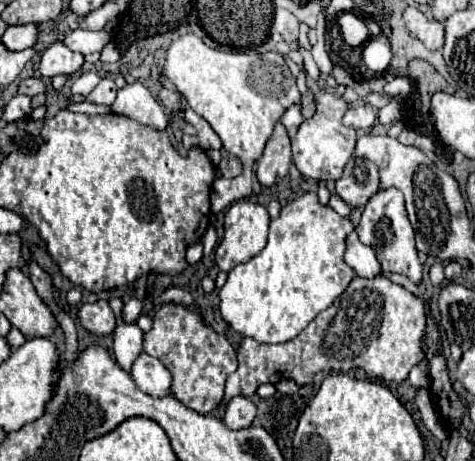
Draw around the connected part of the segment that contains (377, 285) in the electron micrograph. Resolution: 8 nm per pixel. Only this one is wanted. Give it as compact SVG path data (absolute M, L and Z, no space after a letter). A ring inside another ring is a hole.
M356 276L348 288L332 302L332 306L320 312L294 340L288 340L284 344L258 344L254 338L244 338L244 344L238 348L238 370L228 376L222 402L226 404L234 396L252 396L260 384L276 384L282 378L290 378L298 386L304 386L310 384L318 372L348 372L350 368L364 368L370 378L402 382L408 378L410 368L422 360L420 340L424 336L424 328L426 314L420 298L384 276Z

